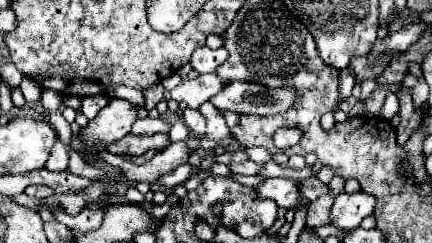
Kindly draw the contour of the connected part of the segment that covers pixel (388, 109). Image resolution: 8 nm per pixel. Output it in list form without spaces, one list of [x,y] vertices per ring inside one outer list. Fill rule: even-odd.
[[[387,93],[387,99],[385,99],[385,105],[381,107],[381,117],[385,119],[391,119],[393,115],[397,115],[399,112],[399,100],[395,93]]]

